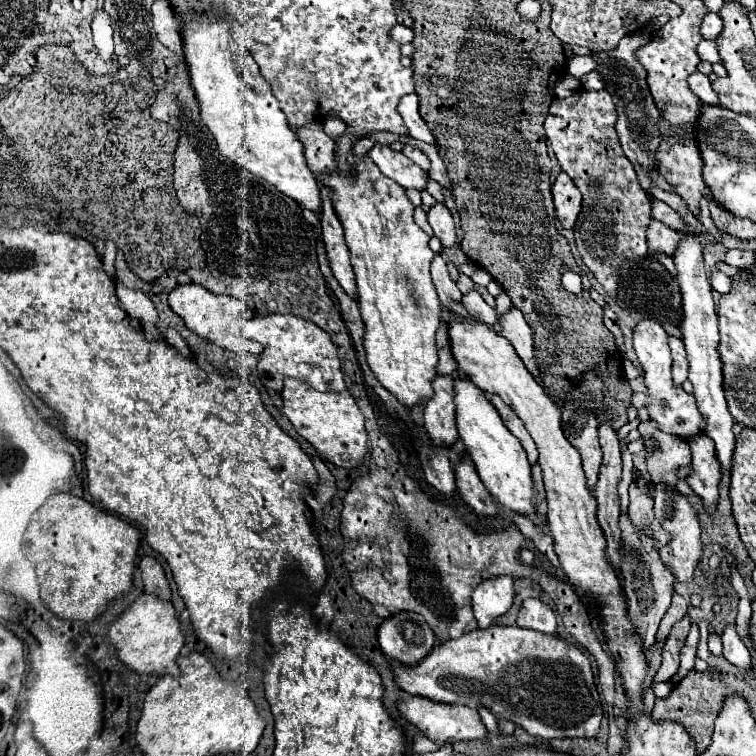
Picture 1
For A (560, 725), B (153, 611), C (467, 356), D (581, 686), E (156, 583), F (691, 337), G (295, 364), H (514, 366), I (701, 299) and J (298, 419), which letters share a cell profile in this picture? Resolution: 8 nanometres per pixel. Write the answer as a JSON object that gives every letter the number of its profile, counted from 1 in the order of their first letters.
{"A":1,"B":2,"C":3,"D":1,"E":4,"F":5,"G":6,"H":3,"I":5,"J":7}

